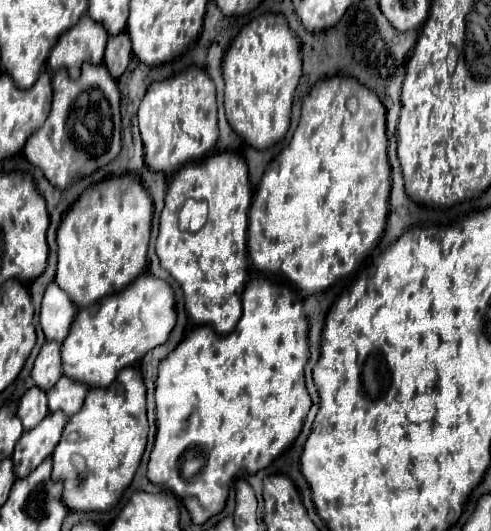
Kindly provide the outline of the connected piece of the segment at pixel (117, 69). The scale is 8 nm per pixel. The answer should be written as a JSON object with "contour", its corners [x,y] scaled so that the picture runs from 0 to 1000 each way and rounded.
{"contour":[[[259,60],[222,68],[218,87],[214,87],[210,121],[218,124],[226,143],[242,147],[255,136],[255,128],[263,124],[267,109],[271,109],[271,98],[267,98],[267,75],[263,75]]]}

